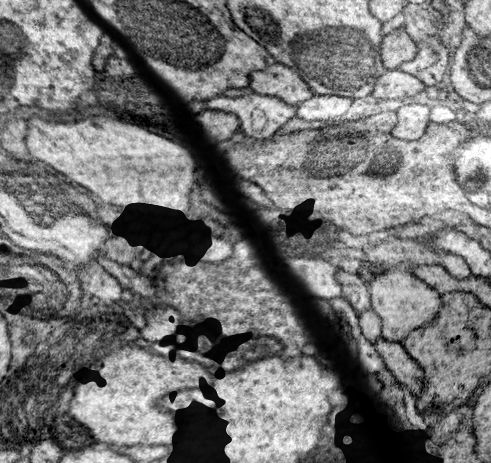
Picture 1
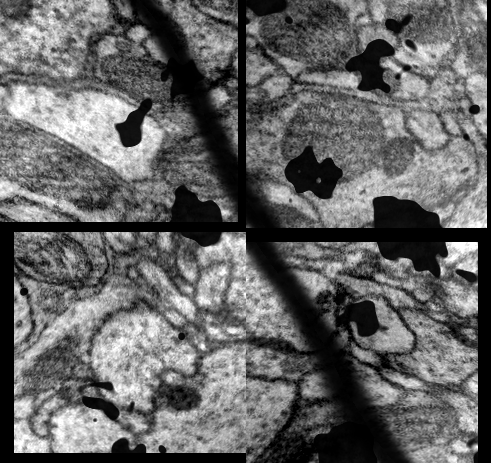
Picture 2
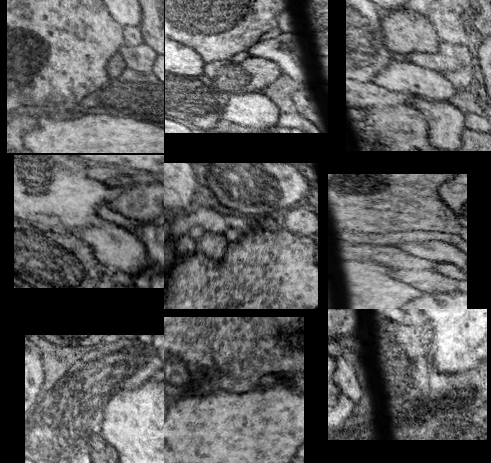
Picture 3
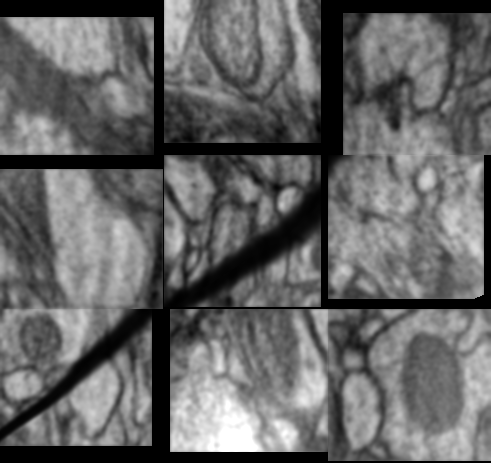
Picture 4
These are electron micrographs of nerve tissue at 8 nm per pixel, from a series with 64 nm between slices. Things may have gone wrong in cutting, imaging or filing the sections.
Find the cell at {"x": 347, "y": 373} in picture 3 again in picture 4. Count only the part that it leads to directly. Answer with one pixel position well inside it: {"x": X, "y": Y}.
{"x": 132, "y": 67}

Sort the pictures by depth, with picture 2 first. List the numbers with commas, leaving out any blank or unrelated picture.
2, 4, 1, 3

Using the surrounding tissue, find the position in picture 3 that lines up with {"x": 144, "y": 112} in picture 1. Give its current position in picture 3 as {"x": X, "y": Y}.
{"x": 147, "y": 107}

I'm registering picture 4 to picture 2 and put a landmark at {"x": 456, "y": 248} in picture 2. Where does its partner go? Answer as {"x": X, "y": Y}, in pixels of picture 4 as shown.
{"x": 355, "y": 248}

